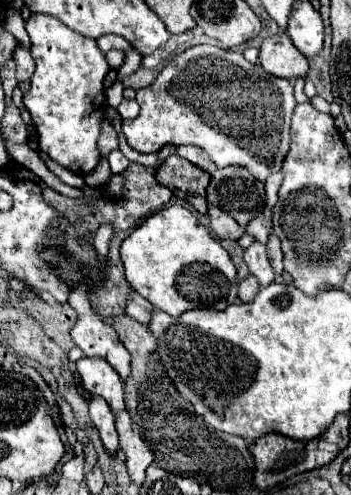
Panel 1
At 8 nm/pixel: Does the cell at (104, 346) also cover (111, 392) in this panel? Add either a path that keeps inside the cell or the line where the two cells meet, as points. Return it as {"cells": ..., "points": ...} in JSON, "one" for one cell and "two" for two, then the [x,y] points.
{"cells":"two","points":[[84,356],[101,357],[102,359],[105,359],[115,369],[115,372],[117,372],[118,377],[121,377],[121,380],[124,383]]}

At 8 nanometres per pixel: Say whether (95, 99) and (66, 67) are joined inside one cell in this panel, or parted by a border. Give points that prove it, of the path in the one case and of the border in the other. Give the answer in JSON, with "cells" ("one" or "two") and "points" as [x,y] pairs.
{"cells":"one","points":[[82,82]]}

